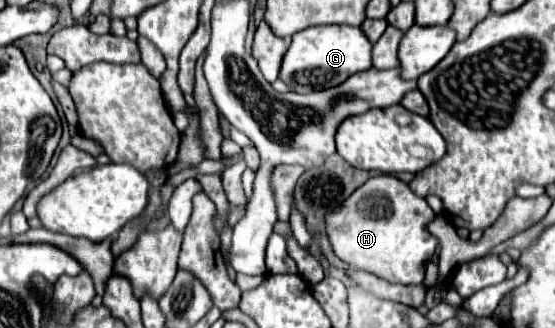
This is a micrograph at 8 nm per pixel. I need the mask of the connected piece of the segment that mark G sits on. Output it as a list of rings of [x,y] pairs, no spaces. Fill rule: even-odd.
[[[312,26],[292,36],[292,44],[286,50],[286,58],[282,58],[278,78],[294,92],[310,92],[310,86],[316,90],[334,88],[352,74],[372,68],[370,54],[372,44],[356,26]]]

